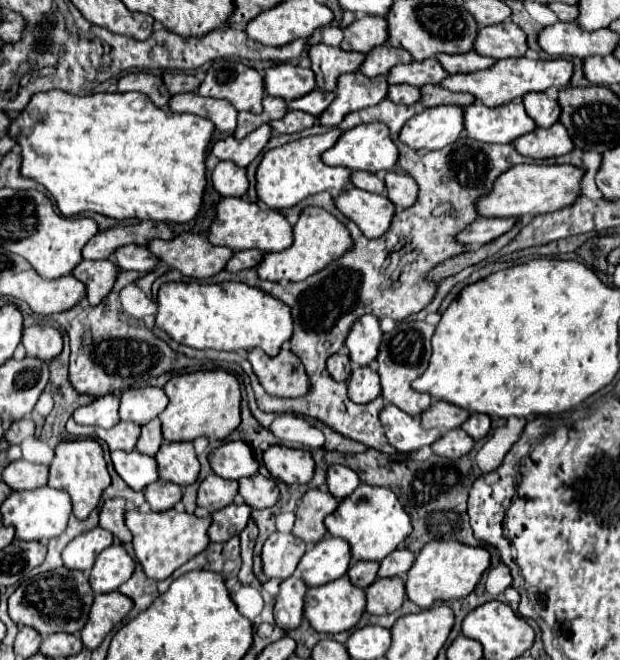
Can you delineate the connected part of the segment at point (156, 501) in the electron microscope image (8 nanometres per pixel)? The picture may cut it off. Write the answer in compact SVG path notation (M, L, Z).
M156 480L148 488L144 488L144 496L154 512L166 512L166 510L172 510L180 502L182 492L180 492L180 486L176 484Z

